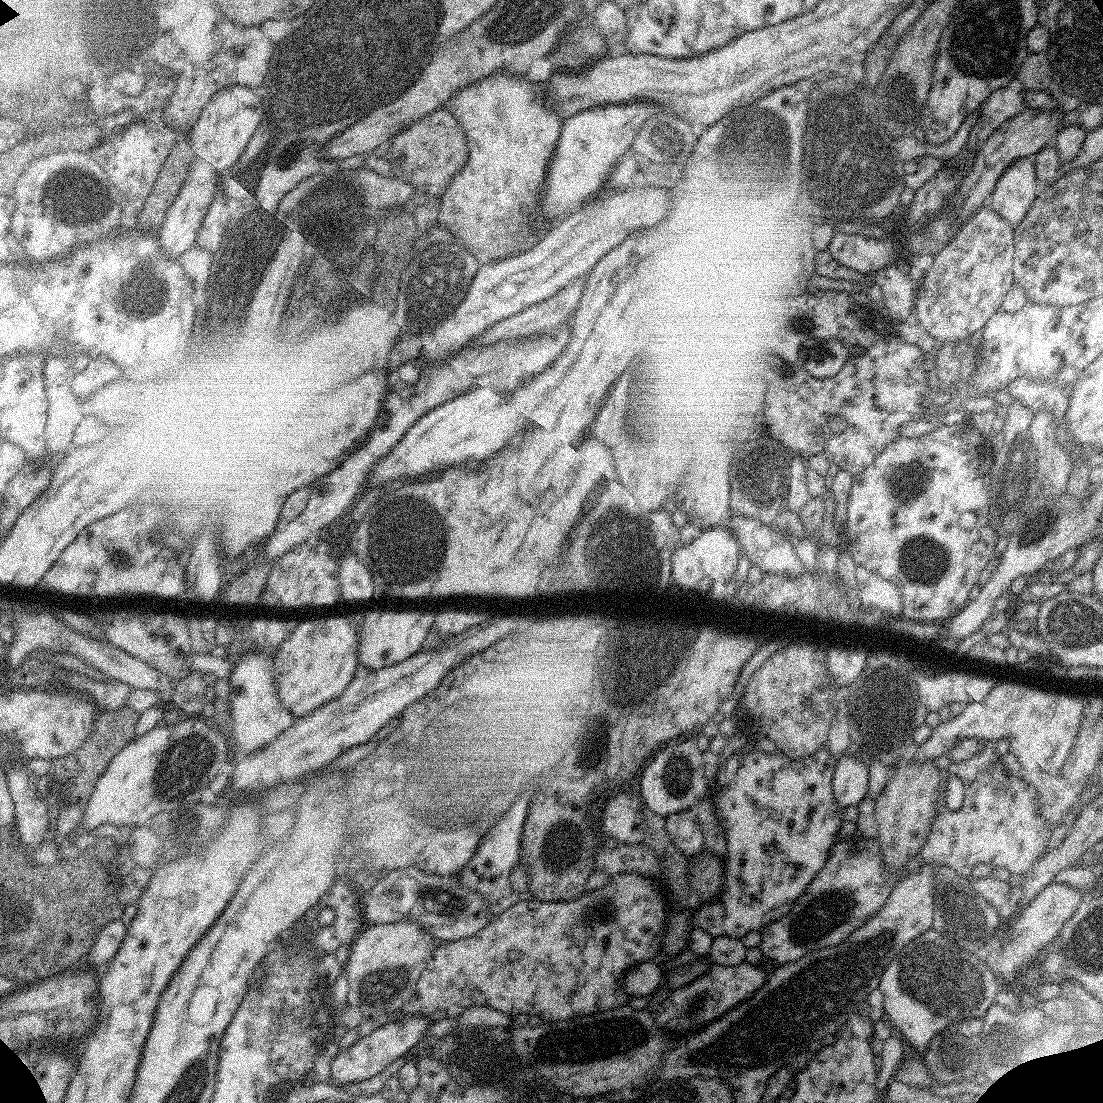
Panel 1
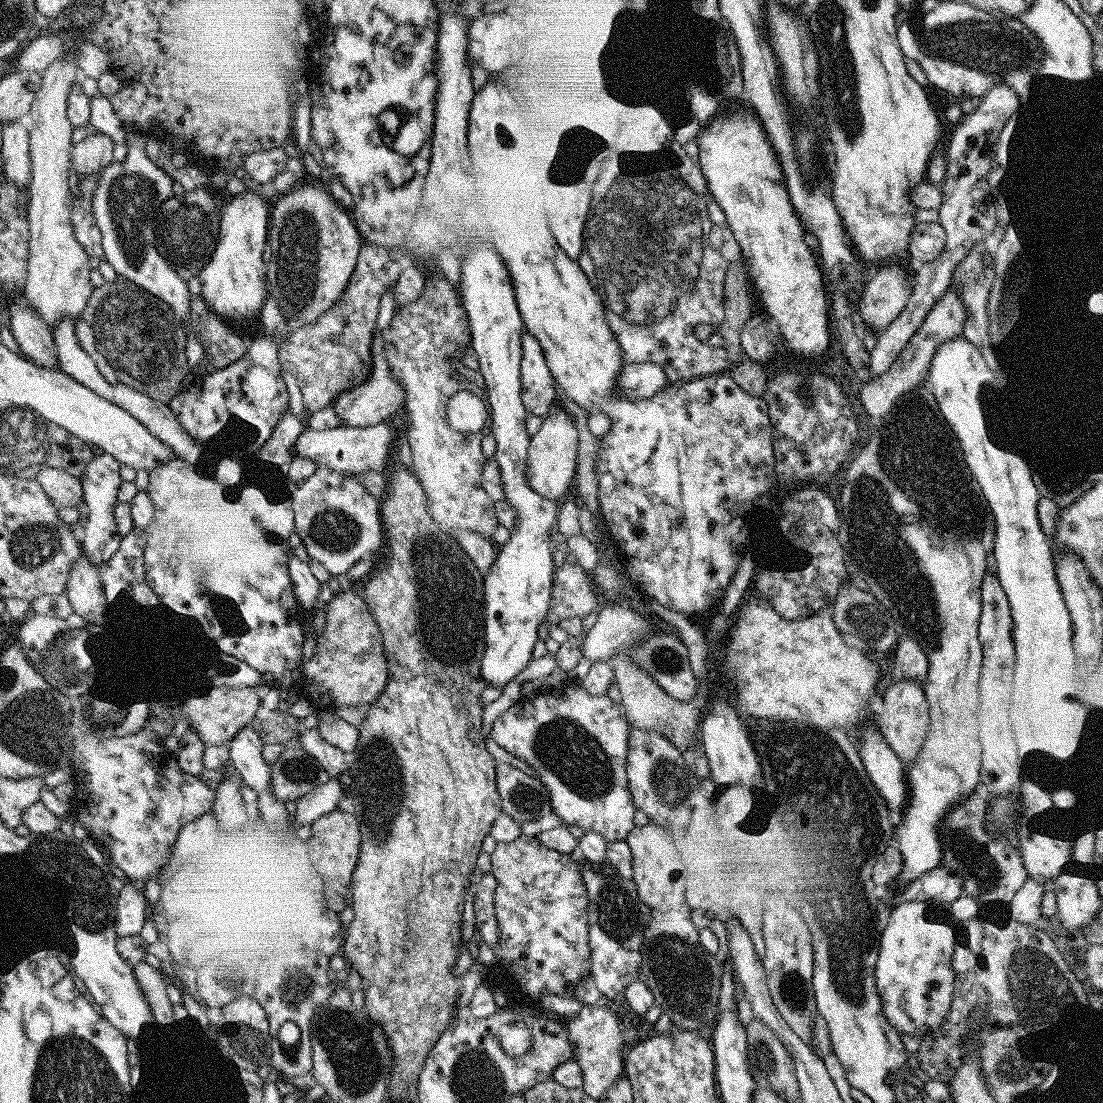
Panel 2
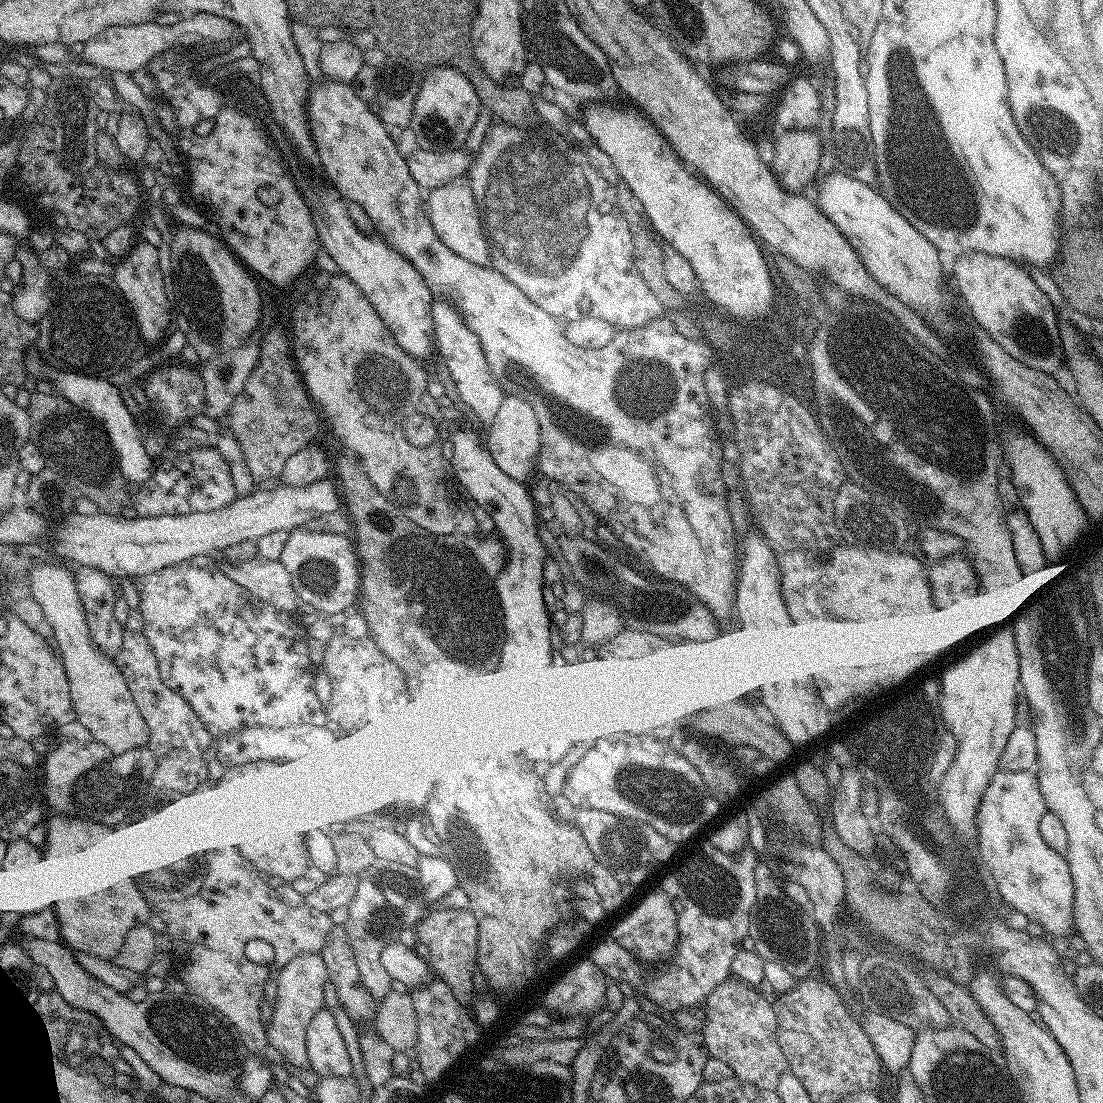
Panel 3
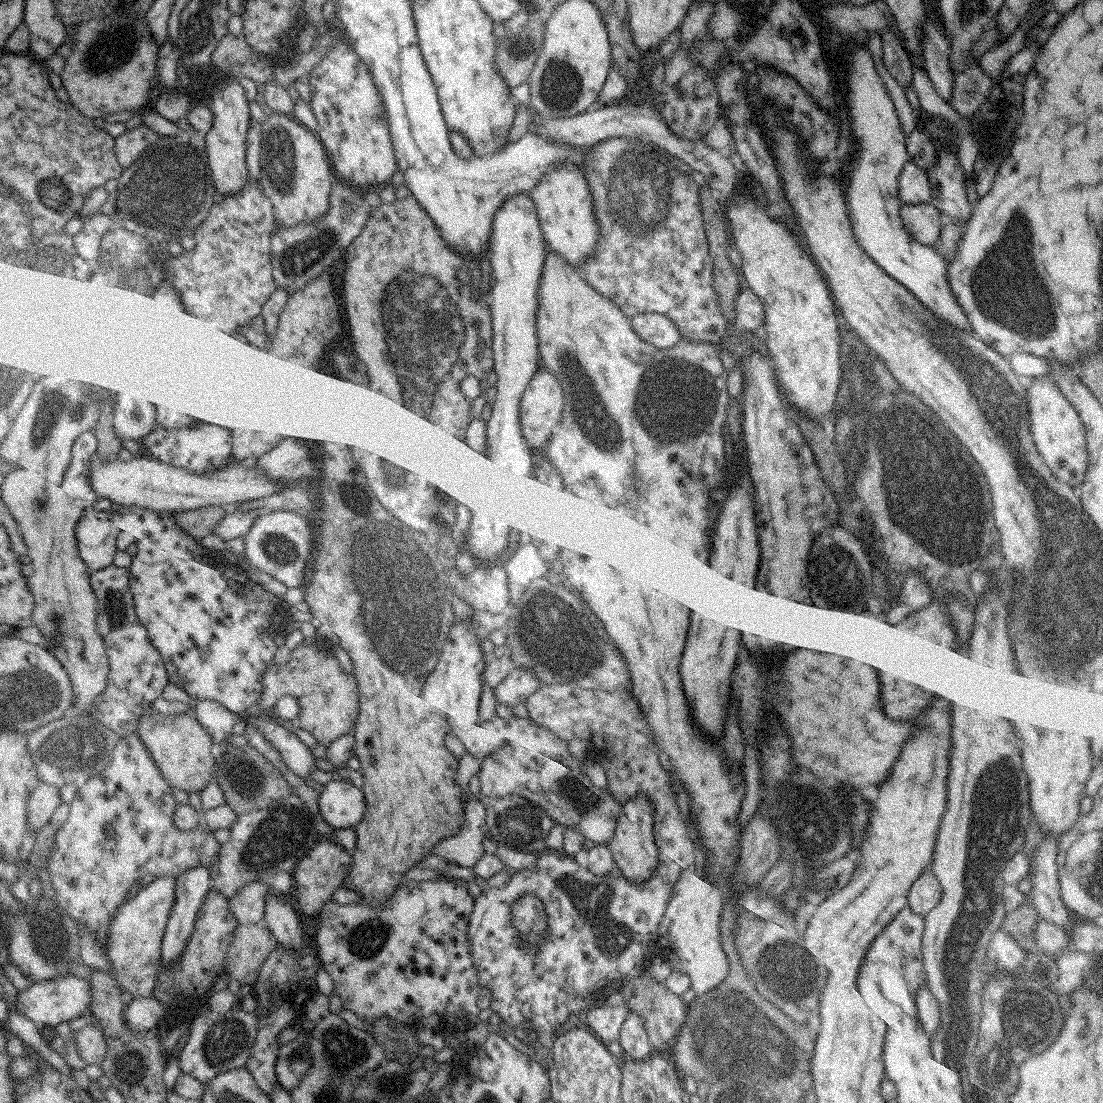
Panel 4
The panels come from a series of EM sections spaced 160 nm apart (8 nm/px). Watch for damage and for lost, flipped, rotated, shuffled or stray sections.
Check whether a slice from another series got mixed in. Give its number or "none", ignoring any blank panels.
none

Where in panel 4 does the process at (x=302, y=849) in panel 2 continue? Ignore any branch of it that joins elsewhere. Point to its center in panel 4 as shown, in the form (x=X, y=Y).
(x=286, y=981)

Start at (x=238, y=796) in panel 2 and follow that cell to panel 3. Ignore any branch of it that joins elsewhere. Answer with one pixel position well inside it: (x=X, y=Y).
(x=356, y=1000)

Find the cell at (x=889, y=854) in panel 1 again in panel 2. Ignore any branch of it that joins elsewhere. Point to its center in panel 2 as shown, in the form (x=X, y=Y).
(x=218, y=714)

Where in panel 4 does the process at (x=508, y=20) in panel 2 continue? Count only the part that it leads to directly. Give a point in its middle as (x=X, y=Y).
(x=500, y=6)

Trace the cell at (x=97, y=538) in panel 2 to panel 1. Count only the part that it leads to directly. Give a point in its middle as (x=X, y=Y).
(x=720, y=987)

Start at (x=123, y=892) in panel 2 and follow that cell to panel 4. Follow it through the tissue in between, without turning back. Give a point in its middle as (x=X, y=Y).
(x=48, y=1004)

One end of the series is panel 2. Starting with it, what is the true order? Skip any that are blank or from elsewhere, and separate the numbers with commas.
2, 3, 4, 1

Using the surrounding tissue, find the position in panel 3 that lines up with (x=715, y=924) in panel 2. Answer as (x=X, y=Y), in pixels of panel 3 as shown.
(x=814, y=864)

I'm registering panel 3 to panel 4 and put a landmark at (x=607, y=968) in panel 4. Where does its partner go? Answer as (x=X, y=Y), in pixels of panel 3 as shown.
(x=711, y=918)

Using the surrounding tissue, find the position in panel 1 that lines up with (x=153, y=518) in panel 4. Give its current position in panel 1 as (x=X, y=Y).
(x=700, y=899)

